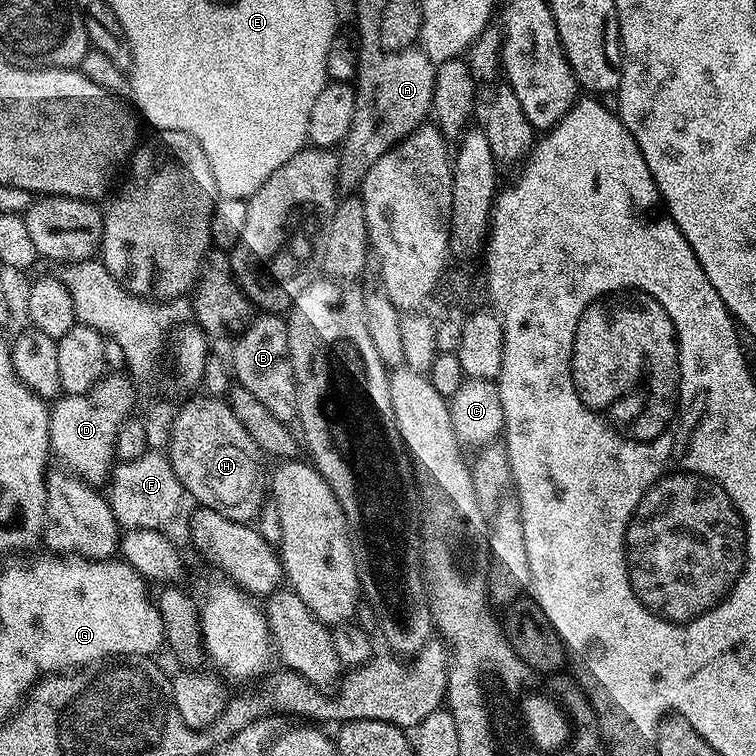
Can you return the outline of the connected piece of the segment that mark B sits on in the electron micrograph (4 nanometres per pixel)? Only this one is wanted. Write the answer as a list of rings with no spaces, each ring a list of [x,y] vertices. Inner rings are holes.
[[[280,314],[257,315],[248,327],[235,337],[233,344],[236,344],[232,348],[232,372],[236,375],[234,377],[235,383],[250,390],[250,394],[254,394],[254,398],[258,398],[258,402],[262,402],[262,406],[266,406],[266,410],[270,410],[270,414],[274,414],[274,418],[285,422],[295,421],[298,416],[296,380],[292,377],[292,360],[288,356],[288,325],[285,317]]]

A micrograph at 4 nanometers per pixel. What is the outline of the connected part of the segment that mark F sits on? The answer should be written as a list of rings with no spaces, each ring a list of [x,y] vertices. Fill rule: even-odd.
[[[158,450],[144,452],[141,458],[119,461],[112,469],[107,491],[111,512],[116,524],[128,531],[130,529],[162,530],[177,514],[182,498],[185,497],[184,487],[178,482],[177,475],[165,453]]]

